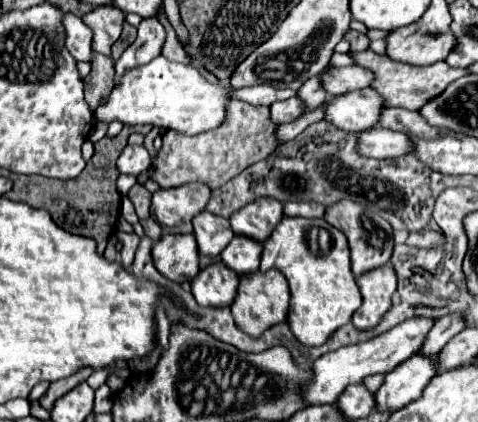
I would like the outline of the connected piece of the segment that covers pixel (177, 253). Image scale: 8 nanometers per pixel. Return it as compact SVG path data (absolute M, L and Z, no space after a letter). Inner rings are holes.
M194 234L184 236L162 236L152 248L154 266L162 276L170 278L186 278L192 280L198 272L198 248Z

